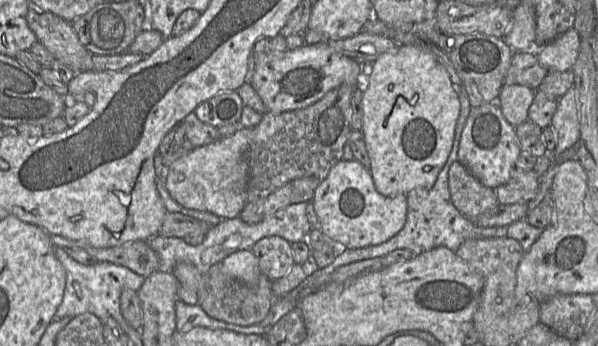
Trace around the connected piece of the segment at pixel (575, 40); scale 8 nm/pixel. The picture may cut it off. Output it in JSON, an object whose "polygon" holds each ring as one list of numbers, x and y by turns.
{"polygon":[[571,28,555,40,538,48,539,63,548,71,565,72,572,70,580,51,580,37]]}

